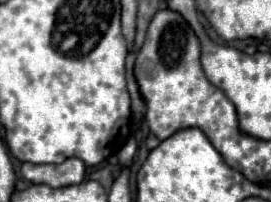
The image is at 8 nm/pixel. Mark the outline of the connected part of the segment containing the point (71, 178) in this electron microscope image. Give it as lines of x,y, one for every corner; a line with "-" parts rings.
67,158
63,164
29,164
21,166
21,174
33,184
71,186
79,184
85,176
85,164
79,158

